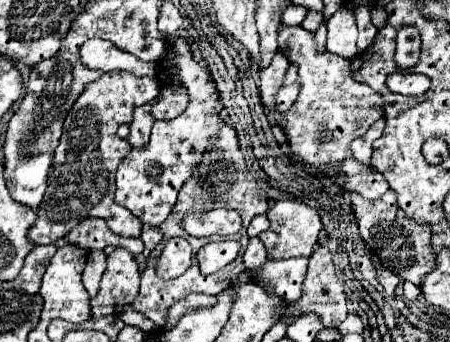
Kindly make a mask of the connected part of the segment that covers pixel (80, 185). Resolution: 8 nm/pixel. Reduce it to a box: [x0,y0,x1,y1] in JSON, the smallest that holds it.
[28,71,156,245]

